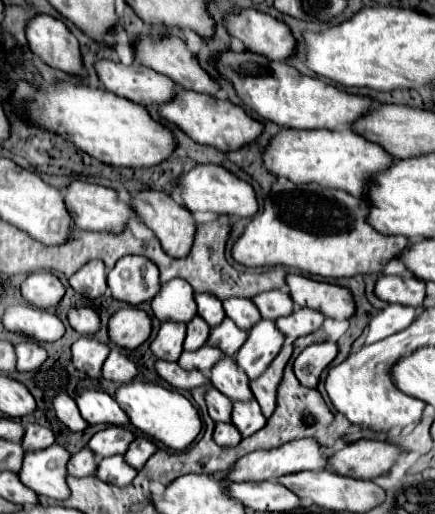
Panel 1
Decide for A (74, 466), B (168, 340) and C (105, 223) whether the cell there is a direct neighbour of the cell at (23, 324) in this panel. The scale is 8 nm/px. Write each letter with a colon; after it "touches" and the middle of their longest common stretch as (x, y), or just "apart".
A: apart
B: apart
C: apart

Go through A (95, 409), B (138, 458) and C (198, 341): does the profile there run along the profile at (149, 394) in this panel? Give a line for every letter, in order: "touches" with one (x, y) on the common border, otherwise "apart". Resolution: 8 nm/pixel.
A: touches (122, 409)
B: touches (151, 439)
C: apart

